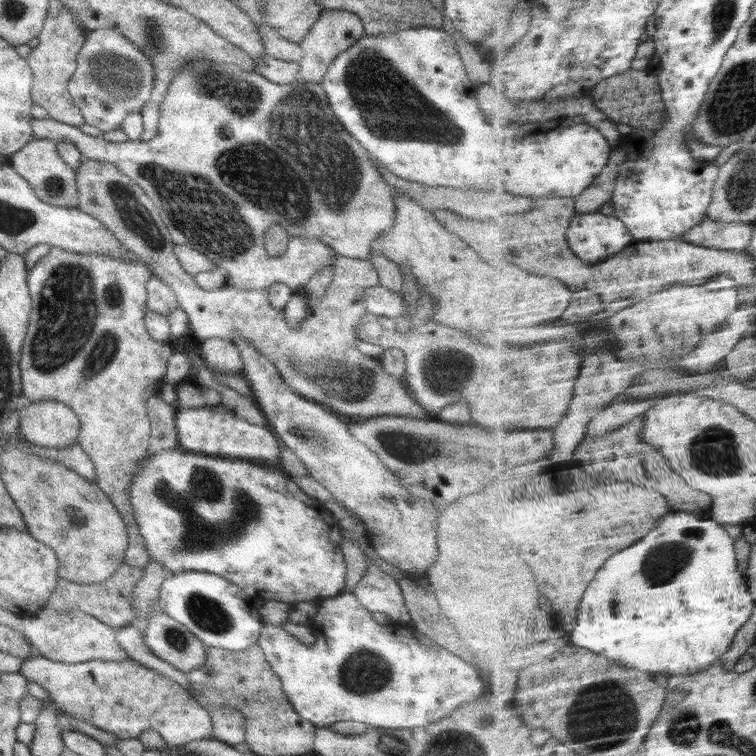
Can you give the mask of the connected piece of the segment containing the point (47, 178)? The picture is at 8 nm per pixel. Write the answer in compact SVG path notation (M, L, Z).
M33 138L18 152L8 156L12 168L23 176L44 202L64 208L77 208L79 205L79 188L76 182L76 172L61 158L57 151L57 143L48 139Z

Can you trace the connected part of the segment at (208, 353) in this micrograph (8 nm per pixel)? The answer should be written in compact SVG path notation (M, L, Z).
M222 337L207 338L201 342L200 354L210 370L243 376L244 363L232 340Z

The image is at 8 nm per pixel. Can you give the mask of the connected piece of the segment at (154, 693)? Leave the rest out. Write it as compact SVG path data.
M36 656L24 660L19 672L27 680L44 687L58 709L111 732L118 739L137 738L148 729L154 729L168 747L213 738L208 711L191 697L188 690L132 659L120 662L98 659L66 664Z

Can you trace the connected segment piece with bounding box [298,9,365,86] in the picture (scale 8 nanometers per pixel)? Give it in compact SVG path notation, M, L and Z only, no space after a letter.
M324 9L310 31L299 44L302 47L303 55L299 63L298 77L309 83L316 83L321 86L322 79L326 74L328 65L349 46L352 46L361 36L365 35L362 22L354 13L338 10Z

